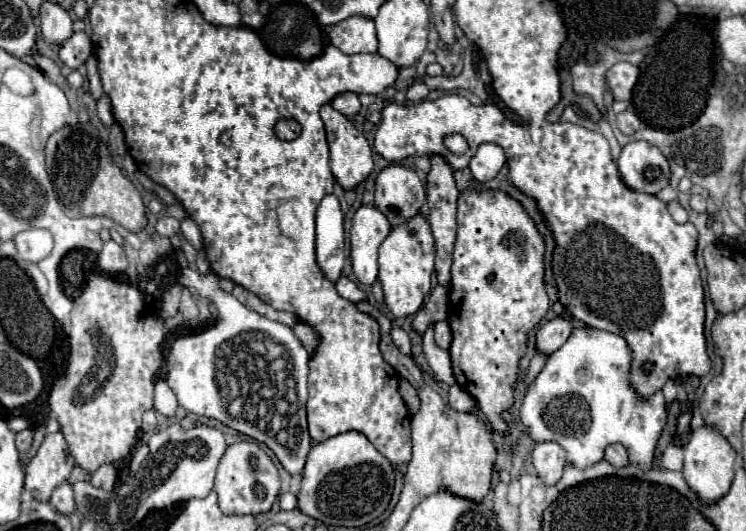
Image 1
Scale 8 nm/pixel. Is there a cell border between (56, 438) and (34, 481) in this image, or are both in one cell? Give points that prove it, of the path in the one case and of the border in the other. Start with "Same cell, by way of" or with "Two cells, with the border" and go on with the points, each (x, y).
Same cell, by way of (47, 459)

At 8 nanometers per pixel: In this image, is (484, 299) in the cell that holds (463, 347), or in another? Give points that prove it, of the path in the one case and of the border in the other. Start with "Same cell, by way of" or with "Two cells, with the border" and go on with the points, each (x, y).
Same cell, by way of (471, 342)

